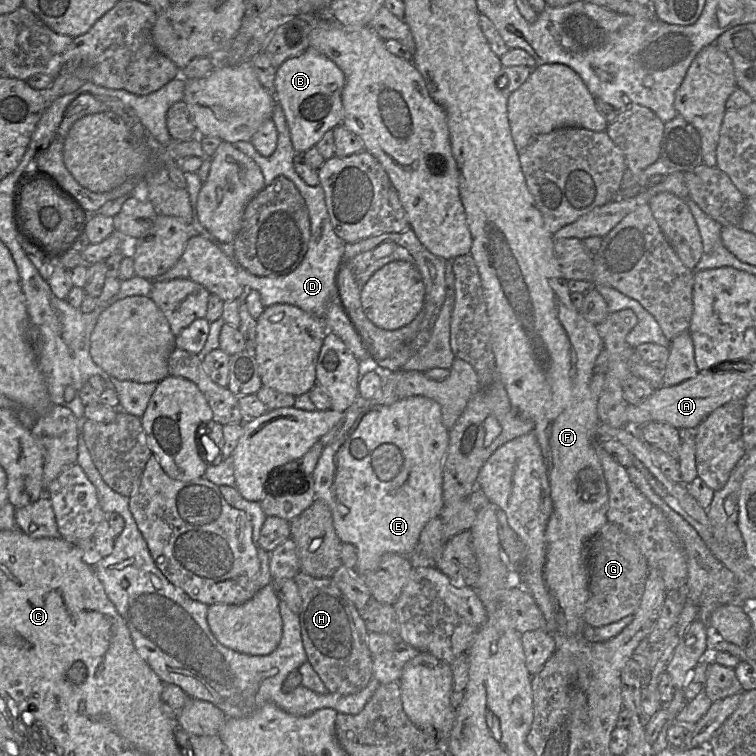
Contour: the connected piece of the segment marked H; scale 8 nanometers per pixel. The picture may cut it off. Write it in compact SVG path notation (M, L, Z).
M299 571L293 578L302 598L299 615L301 637L307 661L330 693L355 694L373 678L368 630L361 612L334 584L331 578L314 578Z

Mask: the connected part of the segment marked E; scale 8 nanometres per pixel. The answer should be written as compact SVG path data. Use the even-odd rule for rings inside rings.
M411 396L399 398L391 405L366 405L355 420L352 427L341 437L325 446L312 473L314 481L315 499L324 501L330 508L333 517L333 525L337 536L342 543L352 544L357 551L356 572L367 574L375 571L380 565L381 558L387 553L396 553L402 556L410 556L417 550L421 531L426 524L440 517L444 508L443 501L443 468L448 453L449 430L444 426L440 405L424 396Z

